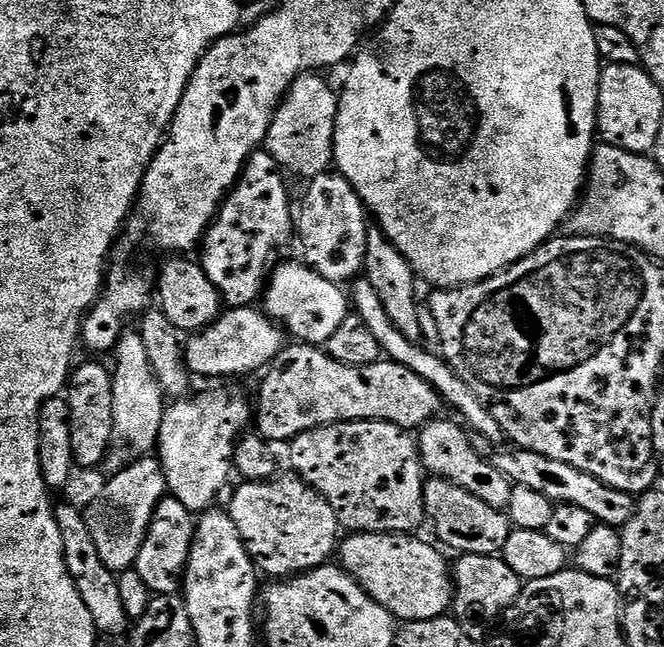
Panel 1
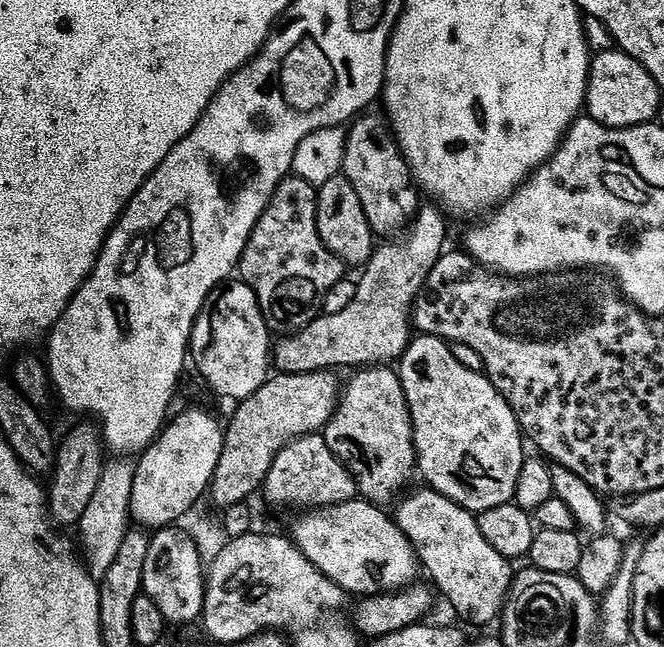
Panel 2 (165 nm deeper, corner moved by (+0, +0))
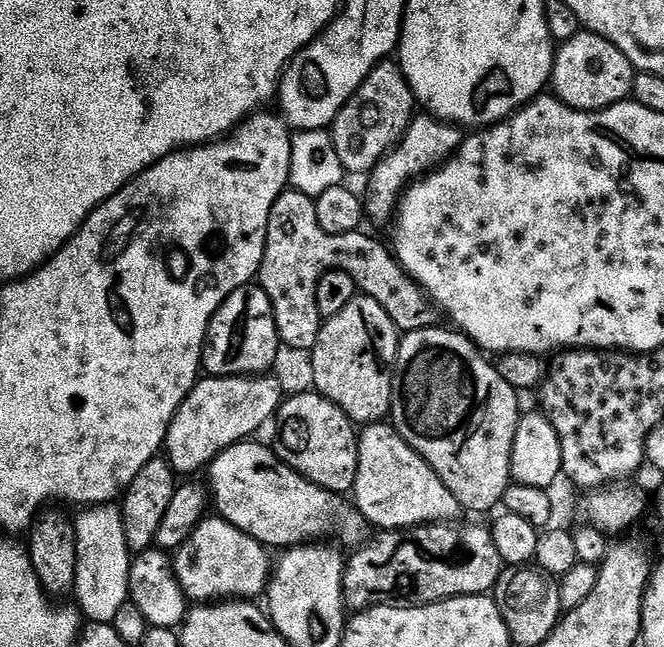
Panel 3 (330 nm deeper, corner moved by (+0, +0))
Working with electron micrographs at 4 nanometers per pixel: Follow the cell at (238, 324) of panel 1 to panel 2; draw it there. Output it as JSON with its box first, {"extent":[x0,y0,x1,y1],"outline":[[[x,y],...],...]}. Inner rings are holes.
{"extent":[276,207,446,373],"outline":[[[435,207],[432,208],[421,210],[420,217],[413,222],[408,237],[401,244],[384,244],[381,248],[379,245],[373,251],[371,260],[363,269],[364,277],[359,278],[356,285],[354,300],[344,310],[334,314],[321,315],[321,320],[309,319],[303,325],[305,328],[301,332],[286,337],[277,346],[276,364],[281,373],[323,372],[337,370],[336,368],[353,367],[352,369],[355,369],[357,366],[380,366],[403,356],[405,348],[410,343],[410,335],[408,336],[410,308],[408,312],[408,303],[411,302],[412,295],[416,292],[416,283],[419,282],[420,276],[427,277],[431,273],[434,265],[446,252],[446,247],[444,248],[445,217]]]}

